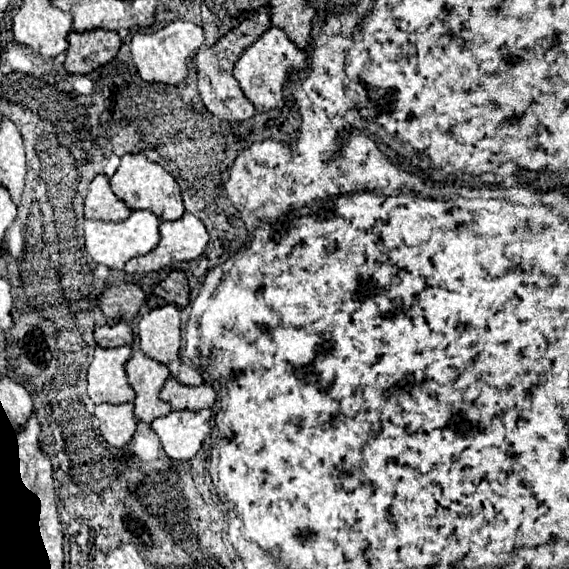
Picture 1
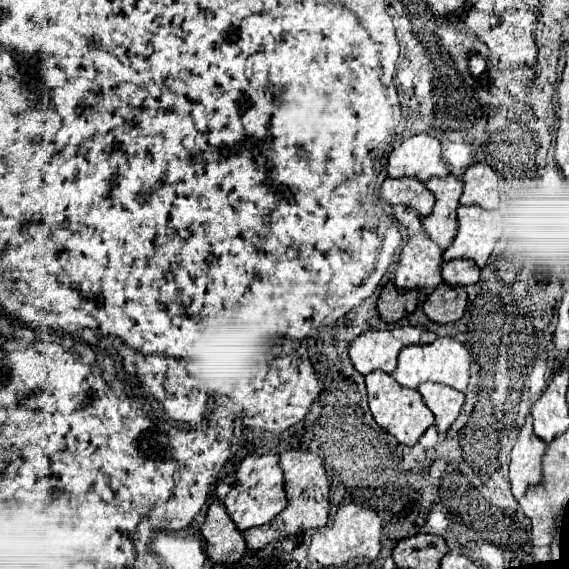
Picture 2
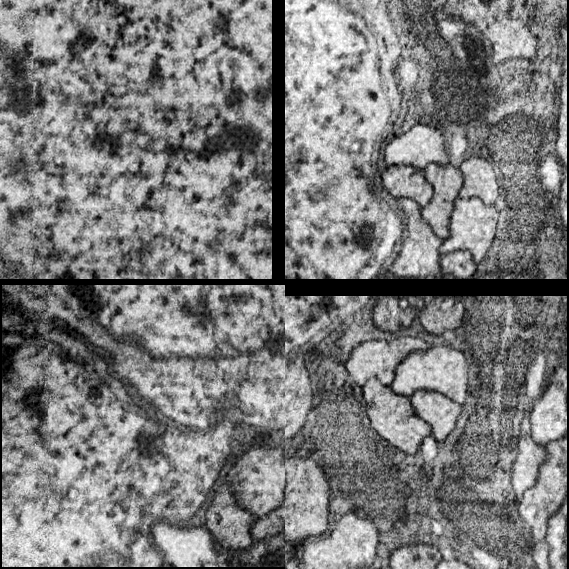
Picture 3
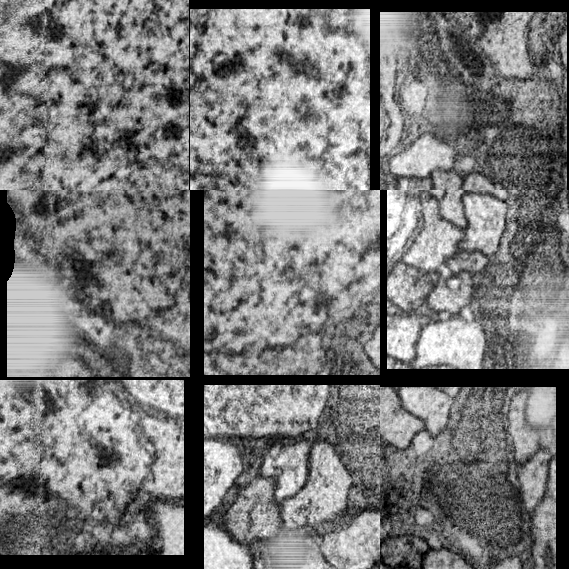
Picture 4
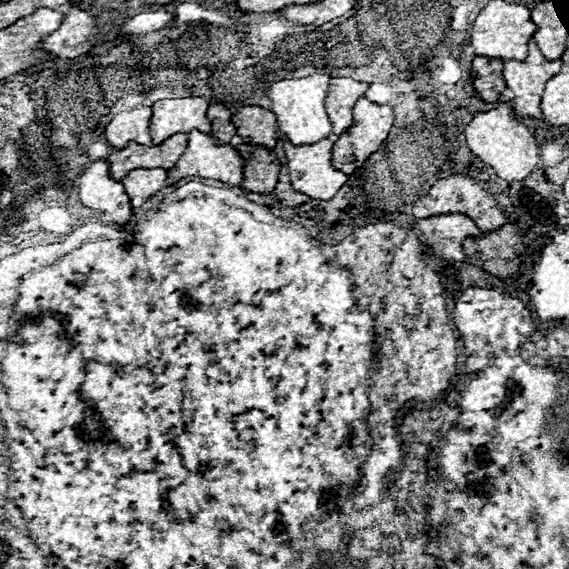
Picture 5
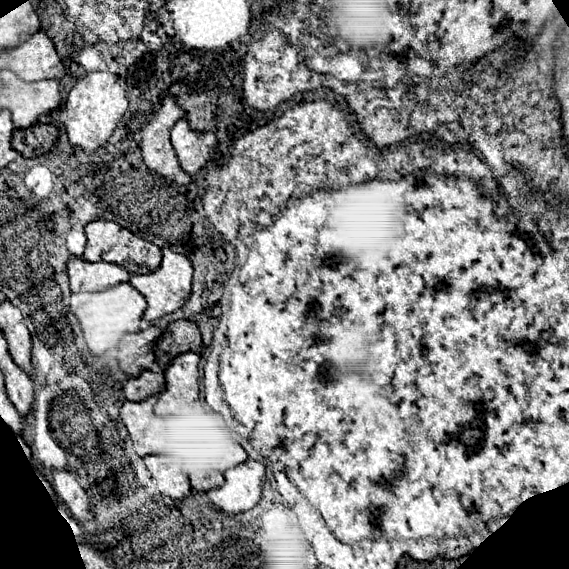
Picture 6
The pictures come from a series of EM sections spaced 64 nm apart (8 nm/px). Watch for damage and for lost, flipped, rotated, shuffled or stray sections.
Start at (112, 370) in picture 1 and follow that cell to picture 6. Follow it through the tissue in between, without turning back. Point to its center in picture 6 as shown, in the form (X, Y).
(150, 438)

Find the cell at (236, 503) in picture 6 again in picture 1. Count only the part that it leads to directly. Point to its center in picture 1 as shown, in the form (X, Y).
(180, 432)

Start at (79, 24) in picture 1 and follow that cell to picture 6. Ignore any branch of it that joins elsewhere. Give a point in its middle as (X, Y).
(28, 102)

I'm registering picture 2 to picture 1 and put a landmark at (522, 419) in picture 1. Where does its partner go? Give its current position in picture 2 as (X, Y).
(83, 101)

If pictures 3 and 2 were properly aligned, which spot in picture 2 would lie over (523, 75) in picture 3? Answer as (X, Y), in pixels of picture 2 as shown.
(525, 81)

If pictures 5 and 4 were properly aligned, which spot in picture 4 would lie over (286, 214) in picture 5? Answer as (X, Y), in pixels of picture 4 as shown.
(365, 303)

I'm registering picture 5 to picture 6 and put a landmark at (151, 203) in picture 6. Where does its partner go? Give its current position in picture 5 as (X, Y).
(396, 174)

